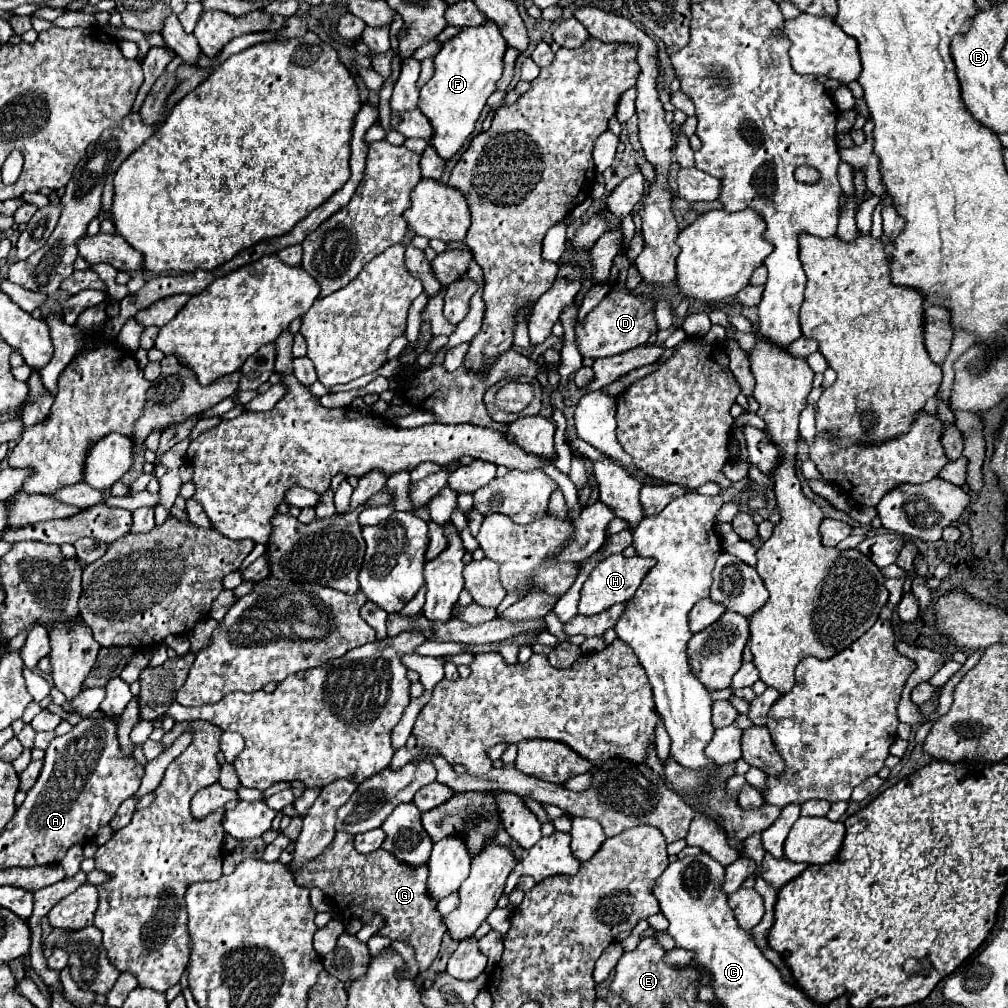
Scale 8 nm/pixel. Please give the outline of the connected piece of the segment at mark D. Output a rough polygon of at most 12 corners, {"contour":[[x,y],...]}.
{"contour":[[609,292],[581,322],[581,356],[645,346],[659,330],[655,300]]}

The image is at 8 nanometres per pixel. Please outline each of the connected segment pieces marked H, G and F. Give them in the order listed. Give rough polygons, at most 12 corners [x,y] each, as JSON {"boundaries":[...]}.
{"boundaries":[[[609,556],[581,588],[579,614],[635,596],[653,558]],[[337,832],[293,872],[343,918],[381,914],[421,970],[445,934],[427,866],[383,848],[359,854]],[[463,28],[419,90],[431,146],[451,160],[497,90],[507,42]]]}

